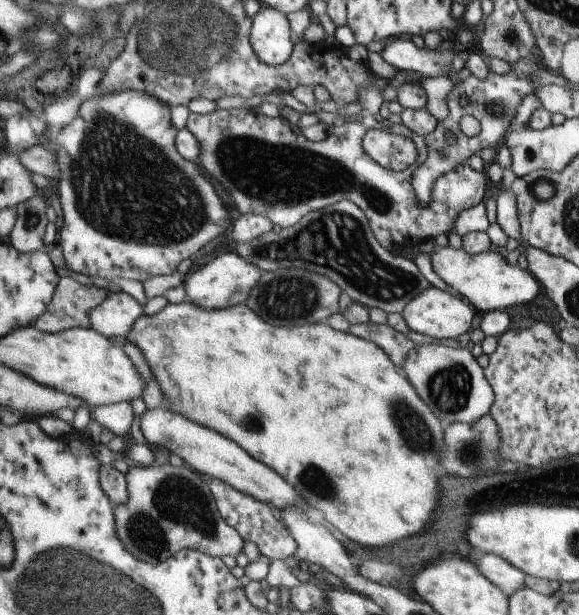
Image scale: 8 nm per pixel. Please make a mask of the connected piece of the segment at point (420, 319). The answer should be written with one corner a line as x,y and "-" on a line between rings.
433,285
423,290
421,294
415,295
405,306
402,316
411,330
423,336
431,336
435,340
453,340
463,336
465,332
471,332
475,313
472,306
464,303
459,296

